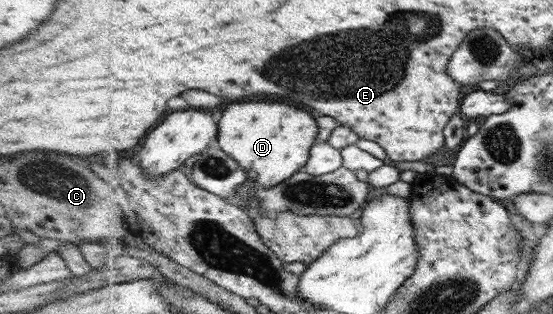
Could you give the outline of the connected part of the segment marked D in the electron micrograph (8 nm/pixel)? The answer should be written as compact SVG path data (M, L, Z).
M254 100L234 104L226 110L219 127L219 144L249 172L257 185L272 188L297 175L309 163L321 133L319 119L310 110L276 100Z

